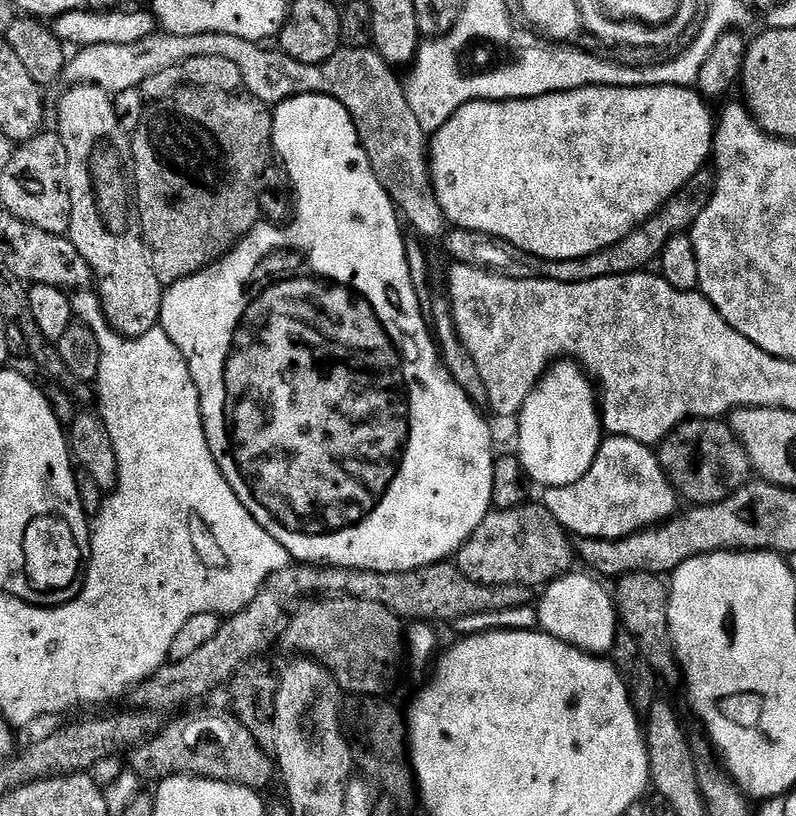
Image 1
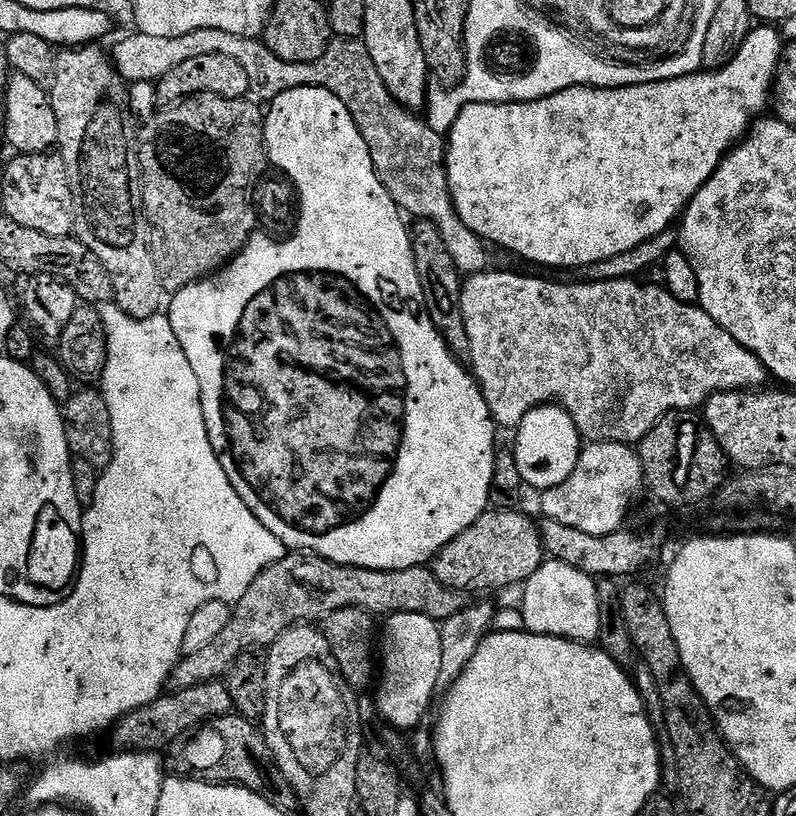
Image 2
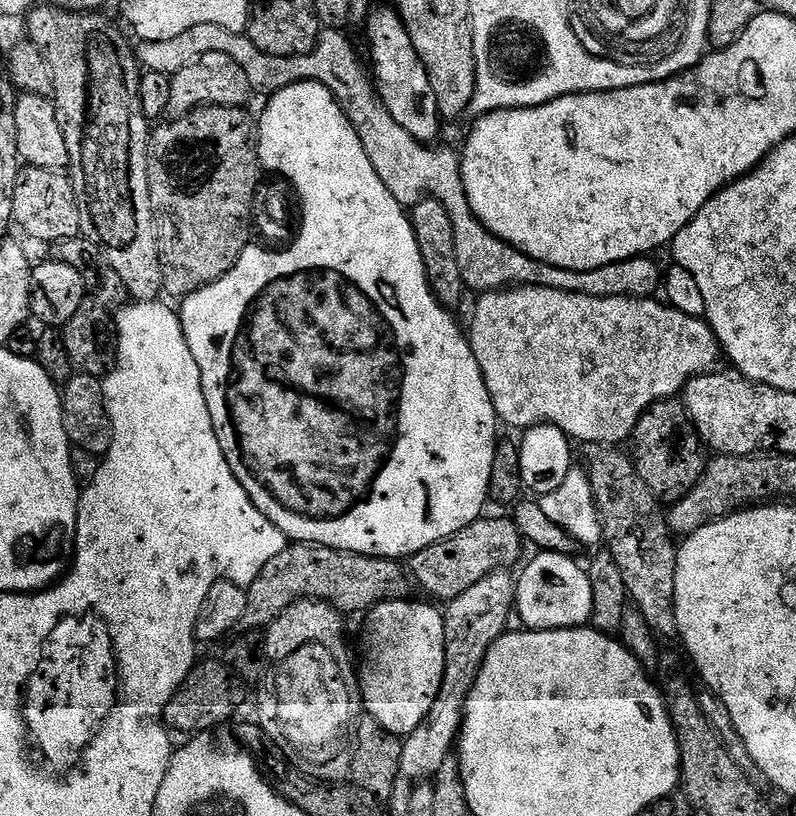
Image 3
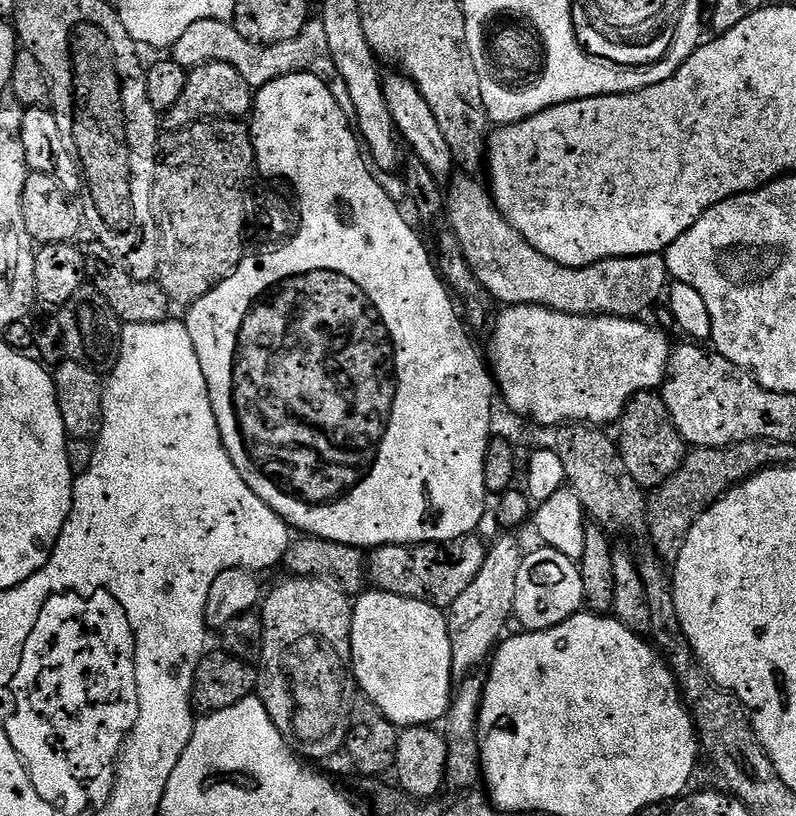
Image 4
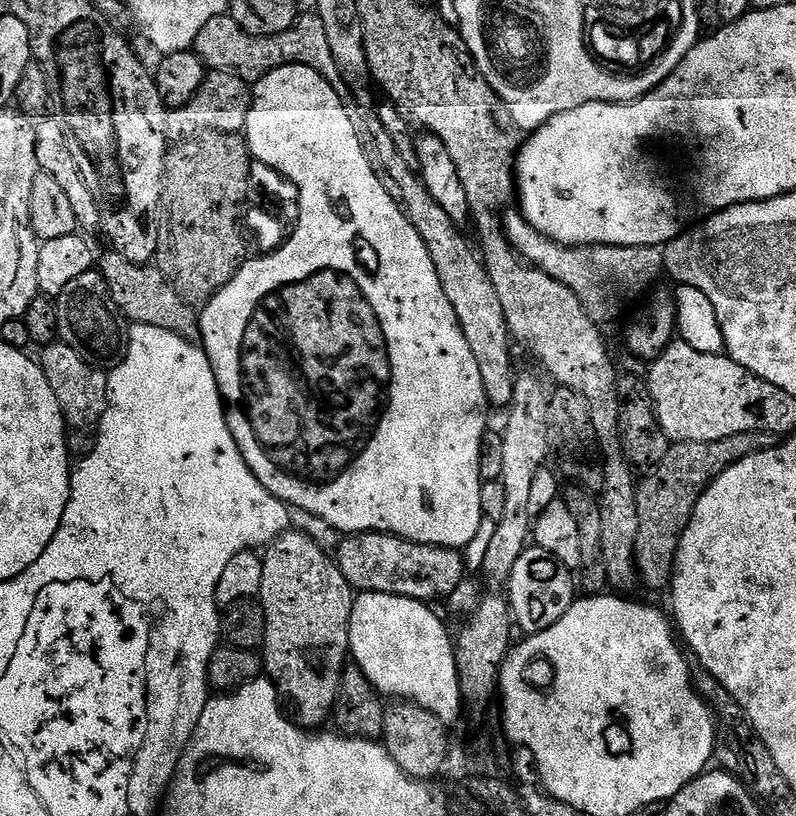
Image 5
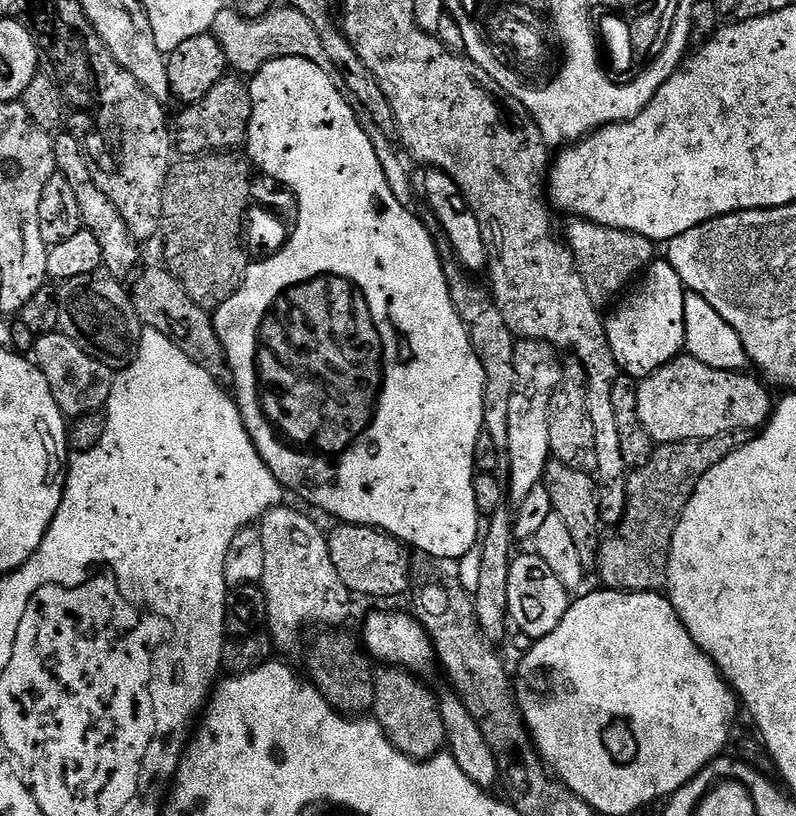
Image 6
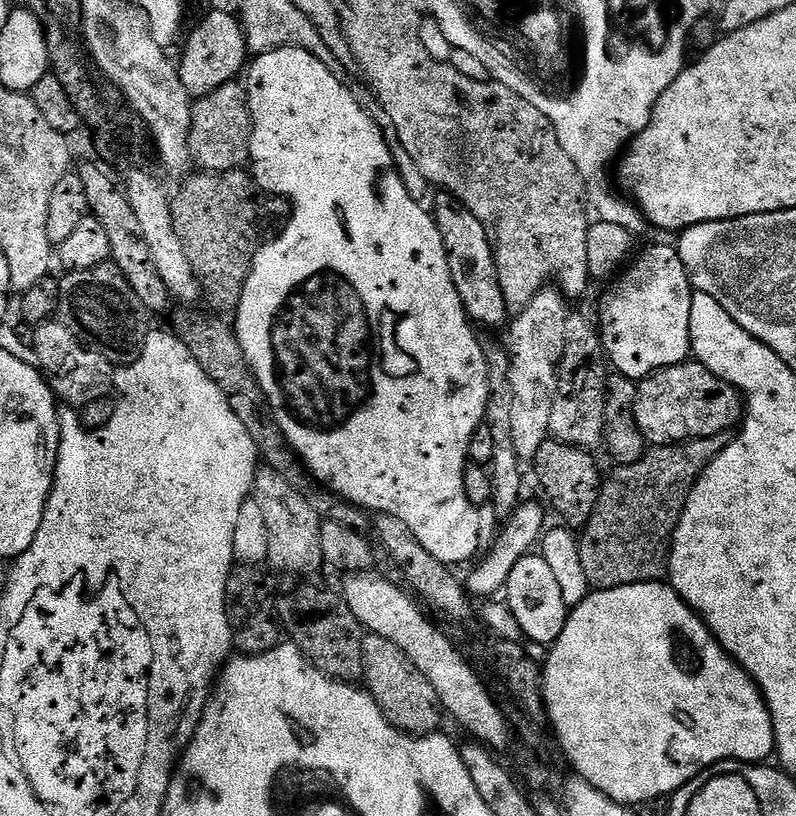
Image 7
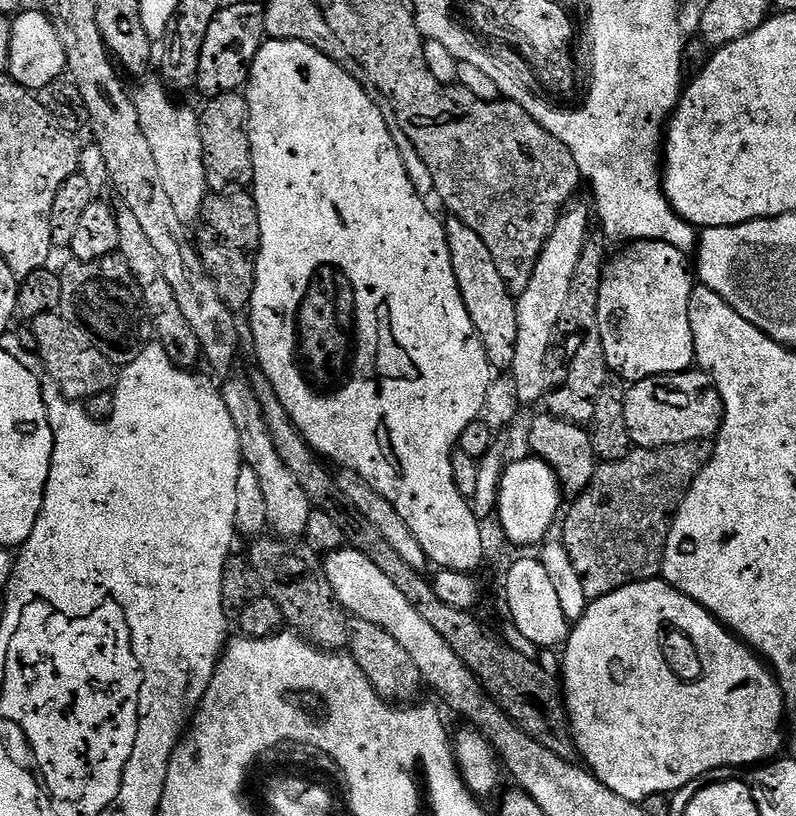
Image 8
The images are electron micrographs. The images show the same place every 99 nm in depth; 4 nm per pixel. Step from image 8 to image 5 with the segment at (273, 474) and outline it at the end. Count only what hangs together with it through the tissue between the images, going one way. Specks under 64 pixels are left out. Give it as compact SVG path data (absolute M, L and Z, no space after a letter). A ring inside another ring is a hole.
M295 530L283 532L279 538L267 545L262 559L264 565L262 566L262 586L260 587L258 602L264 608L264 617L266 618L266 638L264 639L264 647L262 649L264 672L266 673L267 679L275 683L276 690L280 693L281 701L286 705L287 715L291 717L295 723L299 724L301 728L316 730L321 726L327 725L324 723L330 720L330 717L333 715L336 706L336 695L338 694L340 683L342 682L342 674L350 660L350 653L348 650L348 627L350 626L354 589L346 582L346 578L342 578L340 568L334 563L333 557L329 555L329 553L327 556L327 554L304 532L295 532Z

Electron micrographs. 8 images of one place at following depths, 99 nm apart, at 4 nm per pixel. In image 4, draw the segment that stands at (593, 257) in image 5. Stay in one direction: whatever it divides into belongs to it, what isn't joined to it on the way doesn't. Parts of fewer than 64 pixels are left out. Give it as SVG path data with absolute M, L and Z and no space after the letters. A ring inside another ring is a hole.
M463 170L457 171L451 177L452 185L446 188L446 219L448 218L450 231L457 236L461 244L462 254L473 271L474 278L478 280L483 291L494 299L501 300L504 306L514 304L541 304L543 308L553 308L559 312L574 314L575 316L626 316L640 318L645 314L651 304L661 303L666 289L670 284L668 275L668 263L660 254L642 254L641 256L623 256L622 258L610 258L602 262L594 262L585 268L571 268L562 266L546 254L538 254L510 222L496 209L496 201L493 200L491 191L484 188L476 181L475 175Z

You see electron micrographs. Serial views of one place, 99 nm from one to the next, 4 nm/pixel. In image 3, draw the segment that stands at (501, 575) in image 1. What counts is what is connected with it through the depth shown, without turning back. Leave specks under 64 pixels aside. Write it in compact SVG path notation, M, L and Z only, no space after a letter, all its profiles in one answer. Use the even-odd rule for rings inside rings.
M481 518L466 526L458 534L438 542L434 546L426 546L418 554L410 558L410 576L413 581L420 583L420 588L433 601L447 602L458 598L458 594L466 594L474 582L482 582L490 574L501 570L511 569L511 564L519 565L520 544L522 537L516 529L515 519L488 520Z

